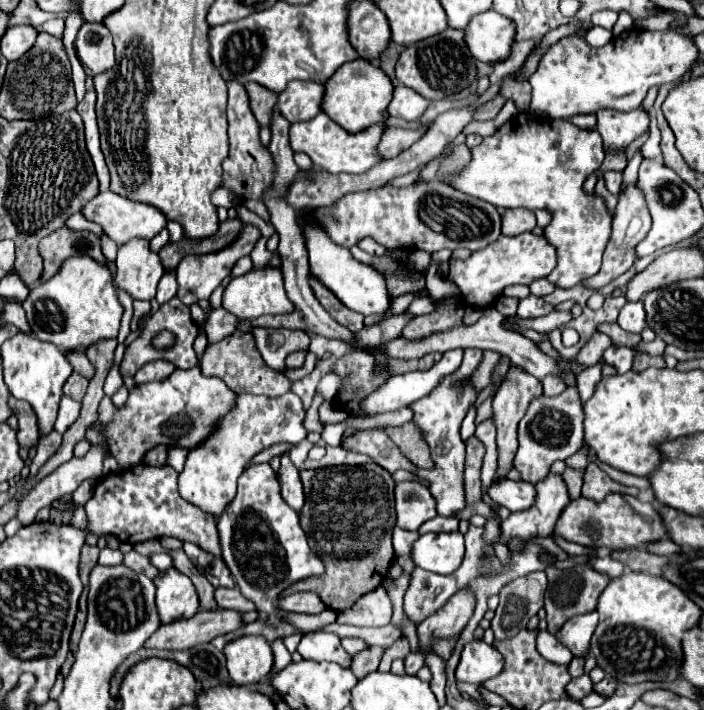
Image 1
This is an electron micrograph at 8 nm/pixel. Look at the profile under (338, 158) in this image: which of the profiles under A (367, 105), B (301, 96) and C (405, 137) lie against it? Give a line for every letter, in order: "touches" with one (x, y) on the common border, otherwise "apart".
A: touches (345, 129)
B: touches (308, 119)
C: touches (379, 142)

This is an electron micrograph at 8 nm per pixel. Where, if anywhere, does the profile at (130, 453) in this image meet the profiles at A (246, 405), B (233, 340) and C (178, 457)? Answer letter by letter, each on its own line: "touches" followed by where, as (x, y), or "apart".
A: touches (214, 423)
B: touches (217, 377)
C: touches (179, 445)

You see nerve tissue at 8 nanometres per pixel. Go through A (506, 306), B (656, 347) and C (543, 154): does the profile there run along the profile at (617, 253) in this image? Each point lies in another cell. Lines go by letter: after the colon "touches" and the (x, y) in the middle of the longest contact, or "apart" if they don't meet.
A: apart
B: apart
C: touches (602, 253)

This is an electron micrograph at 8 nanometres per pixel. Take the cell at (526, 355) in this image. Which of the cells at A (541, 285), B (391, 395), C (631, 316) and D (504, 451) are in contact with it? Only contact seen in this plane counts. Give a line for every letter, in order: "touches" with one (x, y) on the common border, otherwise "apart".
A: apart
B: touches (453, 348)
C: apart
D: touches (526, 371)

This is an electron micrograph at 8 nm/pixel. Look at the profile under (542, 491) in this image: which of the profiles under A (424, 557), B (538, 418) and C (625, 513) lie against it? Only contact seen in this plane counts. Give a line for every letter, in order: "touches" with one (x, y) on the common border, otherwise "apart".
A: apart
B: touches (541, 479)
C: touches (559, 516)

